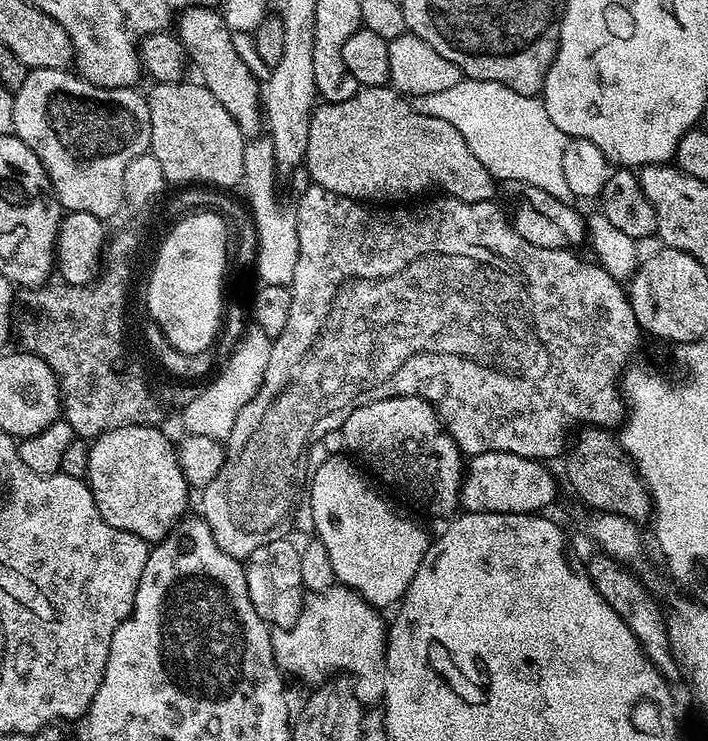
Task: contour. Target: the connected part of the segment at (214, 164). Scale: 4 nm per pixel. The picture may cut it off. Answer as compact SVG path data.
M153 83L152 89L146 92L148 109L150 110L150 142L151 153L158 158L162 165L162 174L169 185L175 186L215 186L220 190L232 190L236 183L238 185L244 180L243 154L246 137L244 132L230 118L226 106L210 94L210 90L204 87L203 83L188 84L158 84Z

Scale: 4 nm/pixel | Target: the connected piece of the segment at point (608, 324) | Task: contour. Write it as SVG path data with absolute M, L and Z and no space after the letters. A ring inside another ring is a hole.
M309 183L309 184L308 184L308 185L307 185L307 187L308 187L308 189L306 189L306 190L305 190L305 192L304 192L304 193L302 193L302 194L301 194L301 196L300 196L300 201L298 201L298 202L297 202L297 204L296 204L296 208L295 208L295 207L294 207L294 215L295 215L295 217L296 217L296 222L297 222L297 232L298 232L298 262L297 262L297 266L296 266L296 267L295 267L295 269L294 269L294 276L293 276L293 280L292 280L292 283L291 283L291 285L290 285L290 289L291 289L291 294L292 294L292 297L291 297L291 298L290 298L290 316L289 316L289 318L288 318L288 319L287 319L287 323L286 323L286 328L285 328L285 330L283 330L283 332L282 332L282 334L279 334L279 335L278 335L278 337L276 337L276 339L273 339L273 341L272 341L272 349L271 349L271 350L270 350L270 366L266 366L266 374L265 374L265 375L264 375L264 381L263 381L263 382L262 382L262 386L261 386L261 387L260 387L260 389L259 389L259 390L258 390L258 394L254 394L254 398L250 398L250 402L246 402L246 406L242 406L242 414L238 414L238 422L234 422L234 430L233 430L233 431L232 431L232 433L231 433L231 434L229 434L229 436L228 436L228 439L227 439L227 441L226 441L226 455L225 455L225 458L224 458L224 461L223 461L223 462L222 462L222 470L218 470L218 474L214 474L214 482L210 482L210 483L209 483L209 484L207 484L207 486L205 486L205 488L203 488L203 489L202 489L202 491L201 491L201 492L200 492L200 493L199 493L199 496L200 496L200 508L198 508L198 512L199 512L199 515L201 515L201 516L203 516L203 518L204 518L204 521L205 521L205 522L206 522L206 523L207 523L207 524L208 524L208 525L209 525L209 526L210 526L210 530L211 530L211 531L212 531L212 533L213 533L213 534L214 534L214 542L218 542L218 546L222 546L222 550L226 550L226 554L230 554L230 555L231 555L231 556L232 556L232 557L234 557L234 559L235 559L235 560L238 560L238 561L241 561L241 562L244 562L244 561L247 561L247 558L248 558L248 556L249 556L249 555L250 555L250 554L254 554L254 550L258 550L258 546L266 546L266 542L274 542L274 541L275 541L275 540L283 540L283 539L285 539L285 537L287 537L287 536L288 536L288 535L289 535L289 533L288 533L288 526L289 526L289 530L290 530L290 525L291 525L291 524L292 524L292 523L293 523L293 520L294 520L294 513L295 513L295 511L296 511L296 509L297 509L297 507L298 507L298 505L299 505L299 504L300 504L300 503L301 503L301 500L302 500L302 497L303 497L303 496L304 496L304 495L305 495L305 492L306 492L306 485L307 485L307 484L308 484L308 483L309 483L309 480L310 480L310 477L309 477L309 476L308 476L308 474L307 474L307 470L306 470L306 464L307 464L307 454L308 454L308 452L309 452L309 450L311 450L311 446L312 446L312 444L313 444L313 441L315 441L315 440L316 440L316 439L317 439L317 438L328 438L328 435L330 435L330 434L331 434L331 432L336 432L336 433L339 433L339 432L340 432L340 431L341 431L341 429L343 429L343 427L344 427L344 423L345 423L345 422L346 422L346 418L350 418L350 414L354 414L354 410L358 410L358 406L366 406L366 405L367 405L367 404L373 404L373 403L374 403L374 402L382 402L382 401L383 401L383 400L385 400L385 399L386 399L386 398L394 398L394 397L395 397L395 396L414 396L414 395L418 395L418 396L423 396L423 397L424 397L424 399L425 399L425 400L428 400L428 401L430 401L430 402L431 402L431 403L432 403L432 405L434 405L434 407L435 407L435 409L436 409L436 415L437 415L437 416L439 416L439 417L440 417L440 419L441 419L441 421L442 421L442 424L443 424L443 427L444 427L444 428L445 428L445 429L446 429L446 432L447 432L447 435L449 435L449 436L453 436L453 438L454 438L454 439L456 439L456 444L457 444L457 446L459 446L459 448L460 448L460 451L461 451L461 452L463 452L463 453L464 453L464 455L465 455L465 457L468 457L468 458L471 458L471 457L474 457L474 456L477 456L477 455L478 455L478 454L482 454L482 453L483 453L483 452L509 452L509 453L510 453L510 454L518 454L518 455L519 455L519 456L525 456L525 457L526 457L526 458L530 458L530 459L531 459L531 460L539 460L539 461L541 461L541 462L552 462L552 459L554 459L554 458L555 458L555 456L560 456L560 457L563 457L563 456L564 456L564 455L565 455L565 452L566 452L566 445L567 445L567 444L568 444L568 443L569 443L569 440L570 440L570 433L571 433L571 432L572 432L572 431L573 431L573 430L576 430L576 429L579 429L579 428L580 428L580 427L581 427L581 426L591 426L591 427L594 427L594 428L603 428L603 429L605 429L605 430L612 430L612 429L615 429L615 428L616 428L616 427L617 427L617 426L620 426L620 425L623 425L623 423L624 423L624 421L625 421L625 419L626 419L626 401L625 401L625 399L624 399L624 397L623 397L623 395L622 395L622 388L621 388L621 385L620 385L620 383L621 383L621 380L622 380L622 377L623 377L623 375L624 375L624 370L625 370L625 368L627 368L627 367L628 367L628 365L629 365L629 364L631 364L631 363L633 363L633 360L634 360L634 357L635 357L635 356L632 356L632 355L634 355L634 354L635 354L635 352L636 352L636 351L638 351L638 350L639 350L639 348L640 348L640 339L642 339L642 333L641 333L641 330L640 330L640 323L639 323L639 322L638 322L638 318L634 318L634 310L633 310L633 309L632 309L632 303L630 303L630 302L629 302L629 300L628 300L628 293L627 293L627 291L626 291L626 290L625 290L625 287L624 287L624 286L623 286L623 285L622 285L622 284L621 284L621 281L618 281L618 280L616 280L616 279L615 279L615 278L614 278L614 277L613 277L613 276L612 276L612 275L611 275L611 274L609 274L609 273L608 273L608 271L606 271L606 270L605 270L605 268L601 268L601 267L600 267L600 265L599 265L599 264L597 264L597 263L595 263L595 262L589 262L589 264L583 264L583 262L582 262L582 261L580 261L580 260L579 260L579 258L578 258L578 257L576 257L576 256L575 256L575 255L576 255L576 254L577 254L577 253L576 253L576 252L575 252L575 251L572 251L572 250L569 250L569 249L567 249L567 248L559 248L559 249L558 249L558 250L546 250L546 249L545 249L545 248L543 248L543 247L542 247L542 246L530 246L530 242L526 242L526 238L522 238L522 234L518 234L518 230L514 230L514 226L513 226L513 225L512 225L512 222L511 222L511 219L510 219L510 216L509 216L509 213L508 213L508 212L507 212L507 211L505 211L505 209L504 209L504 208L503 208L503 207L501 207L501 208L502 208L502 209L500 209L500 208L499 208L499 206L498 206L498 205L499 205L499 203L497 203L497 201L496 201L496 200L487 200L487 201L486 201L486 202L474 202L474 203L473 203L473 204L471 204L471 203L470 203L470 202L462 202L462 201L461 201L461 200L454 200L454 199L451 199L451 198L436 198L436 201L434 201L434 202L433 202L433 204L420 204L420 205L418 205L418 206L417 206L417 208L408 208L408 207L412 207L412 206L396 206L396 207L392 207L392 206L365 206L365 205L364 205L364 204L363 204L363 203L361 203L361 201L359 201L359 200L352 200L352 199L351 199L351 198L349 198L349 197L348 197L348 196L343 196L343 195L342 195L342 194L334 194L334 190L326 190L326 189L325 189L325 188L323 188L323 187L322 187L322 186L318 186L318 185L317 185L317 184L314 184L314 183ZM440 356L464 356L464 360L472 360L472 372L440 372L440 368L444 368L444 364L440 364Z

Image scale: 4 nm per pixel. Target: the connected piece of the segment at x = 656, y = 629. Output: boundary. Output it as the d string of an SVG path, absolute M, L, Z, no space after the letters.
M596 554L592 561L587 561L586 567L588 577L594 582L598 594L602 594L602 598L606 598L606 602L610 602L610 606L614 606L618 618L622 618L622 622L626 622L626 626L630 626L634 638L638 638L642 650L648 656L648 661L662 673L665 680L675 682L677 679L679 681L682 673L675 658L672 657L668 630L664 625L665 613L662 611L661 605L660 608L656 605L656 600L648 593L647 586L632 573L632 570L614 559L613 556Z

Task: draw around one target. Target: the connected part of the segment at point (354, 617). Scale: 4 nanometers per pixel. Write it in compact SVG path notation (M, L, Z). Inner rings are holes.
M337 582L321 592L309 592L298 622L290 629L272 632L276 667L285 674L301 676L308 686L319 686L333 674L347 674L355 683L361 705L379 705L388 681L384 661L388 629L380 616L383 615L345 584Z

